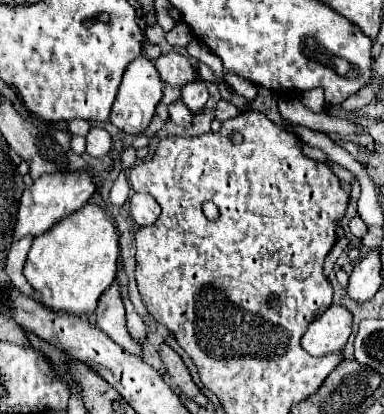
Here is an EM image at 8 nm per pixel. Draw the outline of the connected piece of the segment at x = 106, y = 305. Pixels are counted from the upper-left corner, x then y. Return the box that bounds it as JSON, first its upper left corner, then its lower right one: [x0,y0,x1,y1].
[96,281,142,355]

